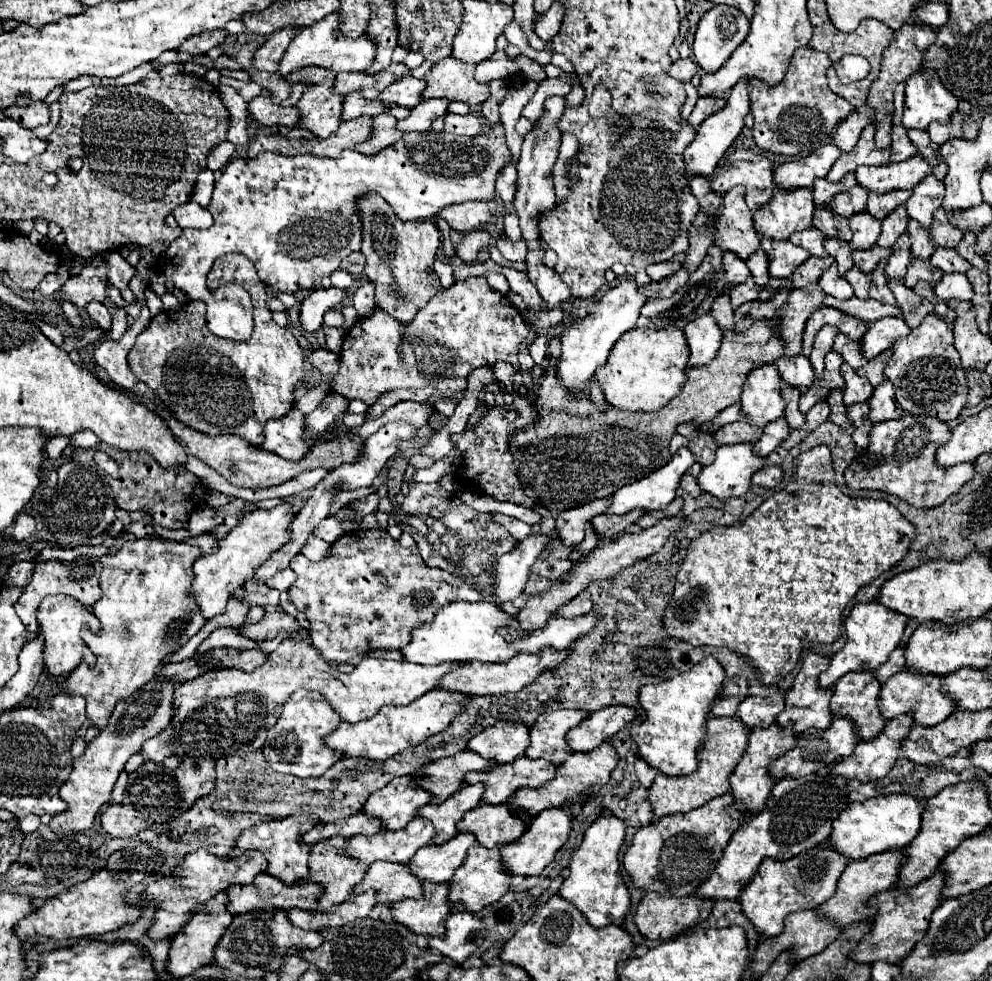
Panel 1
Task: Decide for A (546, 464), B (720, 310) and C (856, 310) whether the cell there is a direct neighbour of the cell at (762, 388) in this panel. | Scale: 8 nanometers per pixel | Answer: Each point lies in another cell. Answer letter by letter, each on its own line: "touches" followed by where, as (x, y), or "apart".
A: touches (749, 374)
B: apart
C: apart

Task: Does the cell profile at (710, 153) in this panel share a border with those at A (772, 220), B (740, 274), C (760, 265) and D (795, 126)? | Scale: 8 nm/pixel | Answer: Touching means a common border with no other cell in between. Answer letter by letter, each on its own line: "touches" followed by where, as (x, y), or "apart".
A: apart
B: apart
C: apart
D: touches (748, 96)

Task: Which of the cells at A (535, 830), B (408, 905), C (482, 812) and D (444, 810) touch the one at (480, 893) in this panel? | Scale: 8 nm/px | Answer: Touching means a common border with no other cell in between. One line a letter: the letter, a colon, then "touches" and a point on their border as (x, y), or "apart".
A: touches (502, 863)
B: touches (447, 895)
C: touches (487, 846)
D: apart

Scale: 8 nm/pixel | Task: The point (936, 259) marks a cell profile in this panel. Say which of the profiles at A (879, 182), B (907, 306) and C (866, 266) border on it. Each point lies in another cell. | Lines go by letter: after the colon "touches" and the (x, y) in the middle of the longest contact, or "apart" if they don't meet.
A: apart
B: apart
C: apart

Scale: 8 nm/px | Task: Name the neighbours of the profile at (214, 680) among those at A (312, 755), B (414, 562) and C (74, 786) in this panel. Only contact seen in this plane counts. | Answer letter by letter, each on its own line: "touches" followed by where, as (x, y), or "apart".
A: touches (290, 697)
B: touches (320, 653)
C: touches (170, 721)

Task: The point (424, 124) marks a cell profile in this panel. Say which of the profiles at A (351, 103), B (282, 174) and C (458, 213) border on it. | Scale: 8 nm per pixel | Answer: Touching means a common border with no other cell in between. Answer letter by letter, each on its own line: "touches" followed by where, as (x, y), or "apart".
A: touches (406, 117)
B: touches (416, 131)
C: apart

